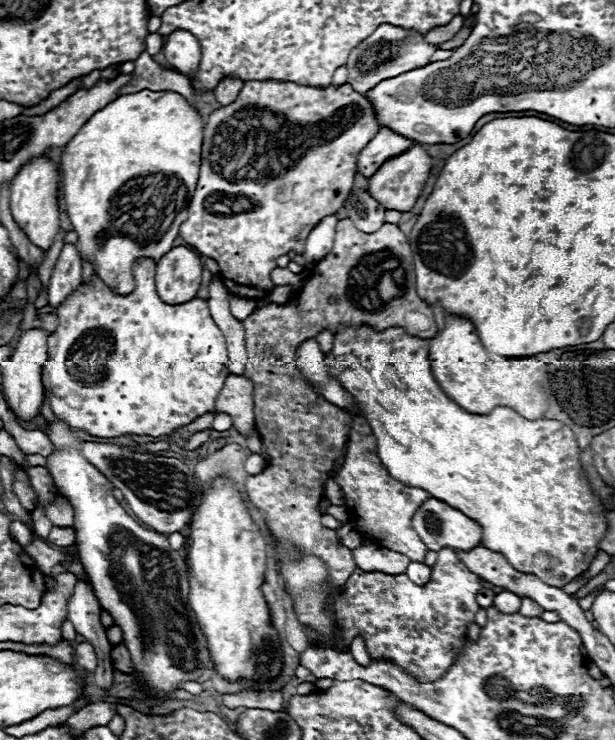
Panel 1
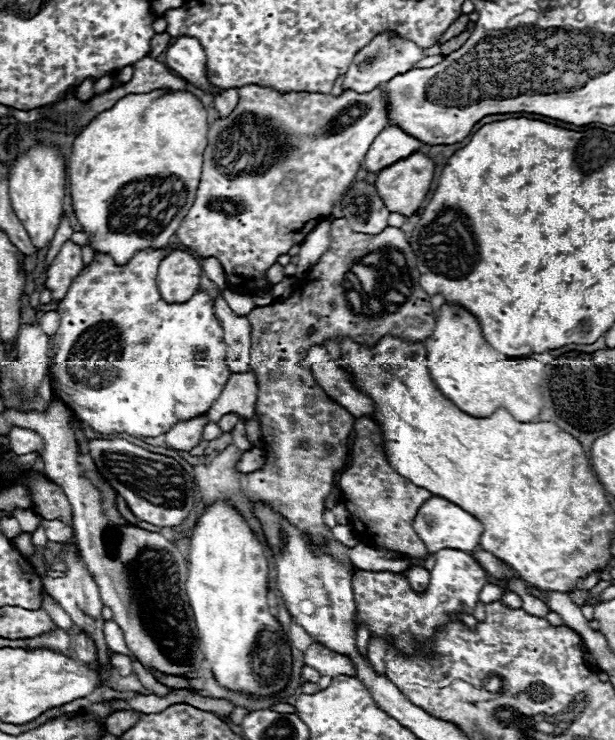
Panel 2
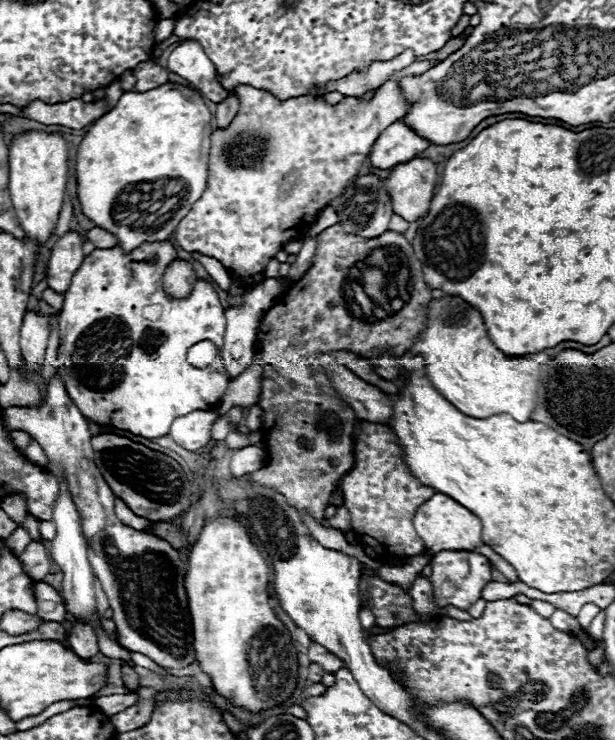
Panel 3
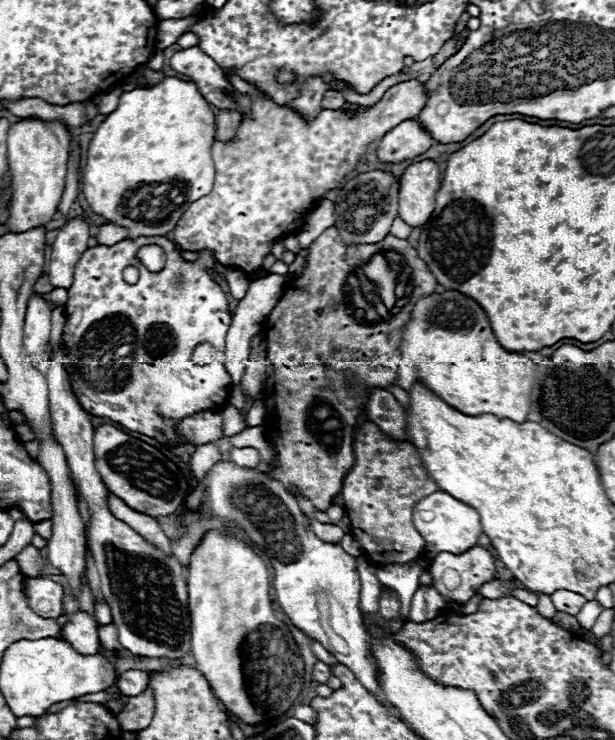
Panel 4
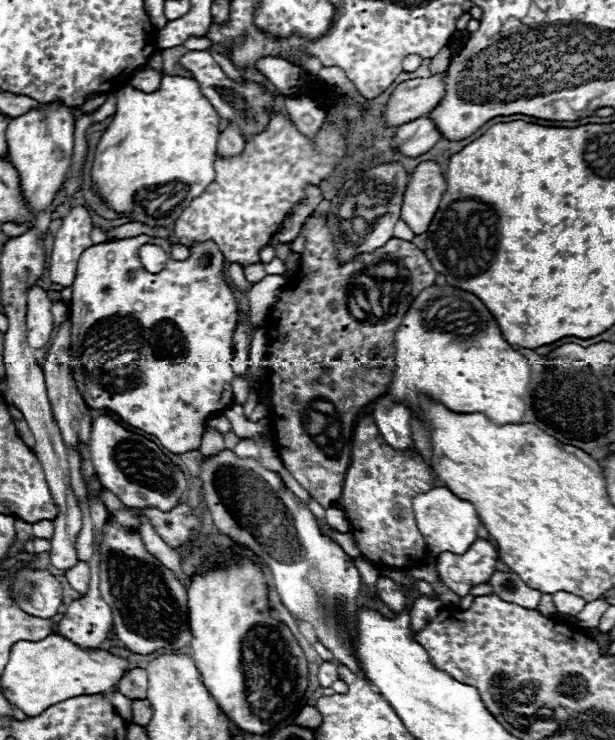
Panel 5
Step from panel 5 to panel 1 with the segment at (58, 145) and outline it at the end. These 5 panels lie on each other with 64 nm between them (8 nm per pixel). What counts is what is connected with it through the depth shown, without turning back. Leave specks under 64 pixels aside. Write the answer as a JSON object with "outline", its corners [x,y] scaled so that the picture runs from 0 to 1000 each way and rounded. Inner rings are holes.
{"outline":[[[75,211],[46,219],[16,249],[16,289],[29,308],[55,327],[55,332],[78,338],[98,314],[98,286],[94,286],[94,224]]]}

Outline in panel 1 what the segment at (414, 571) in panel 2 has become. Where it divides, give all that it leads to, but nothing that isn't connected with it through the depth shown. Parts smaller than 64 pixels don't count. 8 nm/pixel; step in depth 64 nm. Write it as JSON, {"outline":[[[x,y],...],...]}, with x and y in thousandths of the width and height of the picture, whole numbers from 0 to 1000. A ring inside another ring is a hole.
{"outline":[[[667,759],[660,768],[660,778],[680,792],[686,792],[699,784],[699,773],[702,773],[702,768],[693,765],[689,759]]]}

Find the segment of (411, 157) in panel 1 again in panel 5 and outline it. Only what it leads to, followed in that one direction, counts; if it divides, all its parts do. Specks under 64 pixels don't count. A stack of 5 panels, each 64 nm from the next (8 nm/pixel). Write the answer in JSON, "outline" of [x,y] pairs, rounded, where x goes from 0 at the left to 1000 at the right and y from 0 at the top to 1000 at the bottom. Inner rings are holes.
{"outline":[[[683,219],[673,227],[654,270],[654,297],[670,308],[673,316],[696,311],[722,257],[722,235],[709,219]]]}

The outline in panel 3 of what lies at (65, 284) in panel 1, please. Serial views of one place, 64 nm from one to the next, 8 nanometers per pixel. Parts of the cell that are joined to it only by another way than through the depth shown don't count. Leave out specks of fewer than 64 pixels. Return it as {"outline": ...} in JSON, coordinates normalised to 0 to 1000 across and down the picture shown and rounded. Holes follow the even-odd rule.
{"outline":[[[114,311],[104,322],[91,327],[78,354],[78,389],[94,397],[104,397],[111,392],[117,373],[137,351],[133,330],[137,327],[130,324],[124,311]]]}

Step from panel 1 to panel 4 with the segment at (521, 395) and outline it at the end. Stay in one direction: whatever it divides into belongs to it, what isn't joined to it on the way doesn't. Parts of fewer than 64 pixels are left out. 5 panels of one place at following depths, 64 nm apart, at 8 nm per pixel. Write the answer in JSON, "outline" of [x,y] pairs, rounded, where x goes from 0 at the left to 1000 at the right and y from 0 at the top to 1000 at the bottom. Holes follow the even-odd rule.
{"outline":[[[725,392],[676,408],[650,465],[644,519],[667,527],[676,514],[686,514],[745,557],[761,562],[803,559],[852,570],[862,557],[862,532],[875,495],[852,478],[826,478],[816,473],[800,451],[790,422],[761,400]]]}

